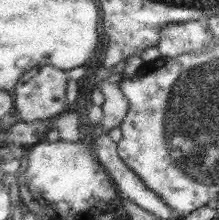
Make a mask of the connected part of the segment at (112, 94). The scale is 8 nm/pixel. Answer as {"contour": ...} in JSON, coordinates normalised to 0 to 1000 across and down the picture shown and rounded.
{"contour":[[[543,336],[507,341],[457,368],[457,414],[475,423],[479,464],[461,477],[470,532],[443,568],[470,605],[511,595],[525,577],[548,577],[571,527],[594,500],[584,445],[548,405],[543,373],[571,350]]]}

